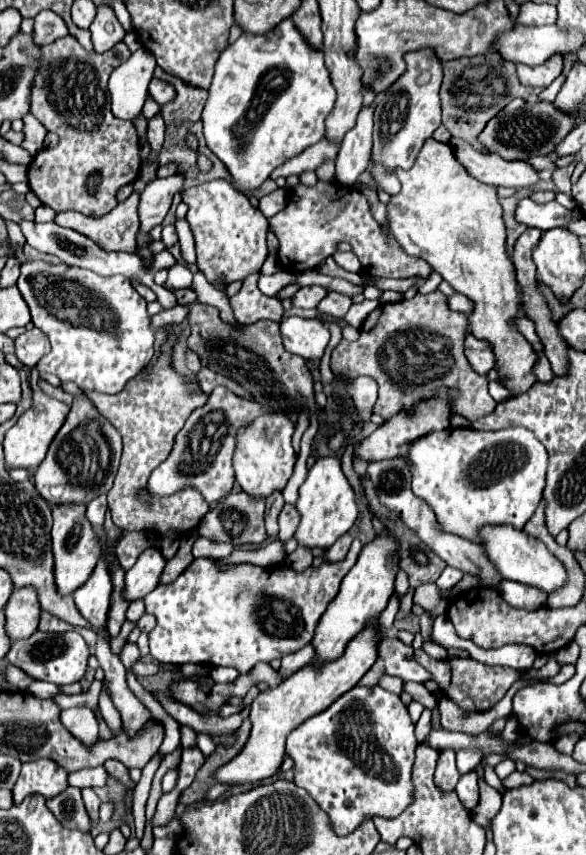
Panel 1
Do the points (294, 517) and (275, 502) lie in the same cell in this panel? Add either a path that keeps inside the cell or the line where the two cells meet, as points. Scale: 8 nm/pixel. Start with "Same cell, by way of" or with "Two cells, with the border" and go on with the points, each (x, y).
Two cells, with the border (277, 539), (277, 535), (279, 534), (278, 518), (285, 503)

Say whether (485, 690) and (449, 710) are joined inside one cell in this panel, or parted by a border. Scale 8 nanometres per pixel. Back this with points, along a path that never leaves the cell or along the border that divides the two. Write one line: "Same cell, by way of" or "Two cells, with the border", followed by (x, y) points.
Two cells, with the border (442, 694), (454, 700), (464, 710), (487, 712), (520, 679)

